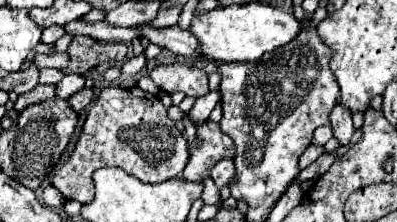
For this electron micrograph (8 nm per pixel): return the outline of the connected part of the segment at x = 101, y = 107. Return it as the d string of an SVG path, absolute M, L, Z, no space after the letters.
M109 86L103 88L91 104L73 154L65 164L57 168L51 184L61 190L67 200L79 200L81 204L89 204L93 200L91 176L97 168L119 166L141 182L157 184L179 176L187 164L187 158L187 140L175 130L175 122L169 120L167 108L159 102L159 96L143 92L137 86Z

